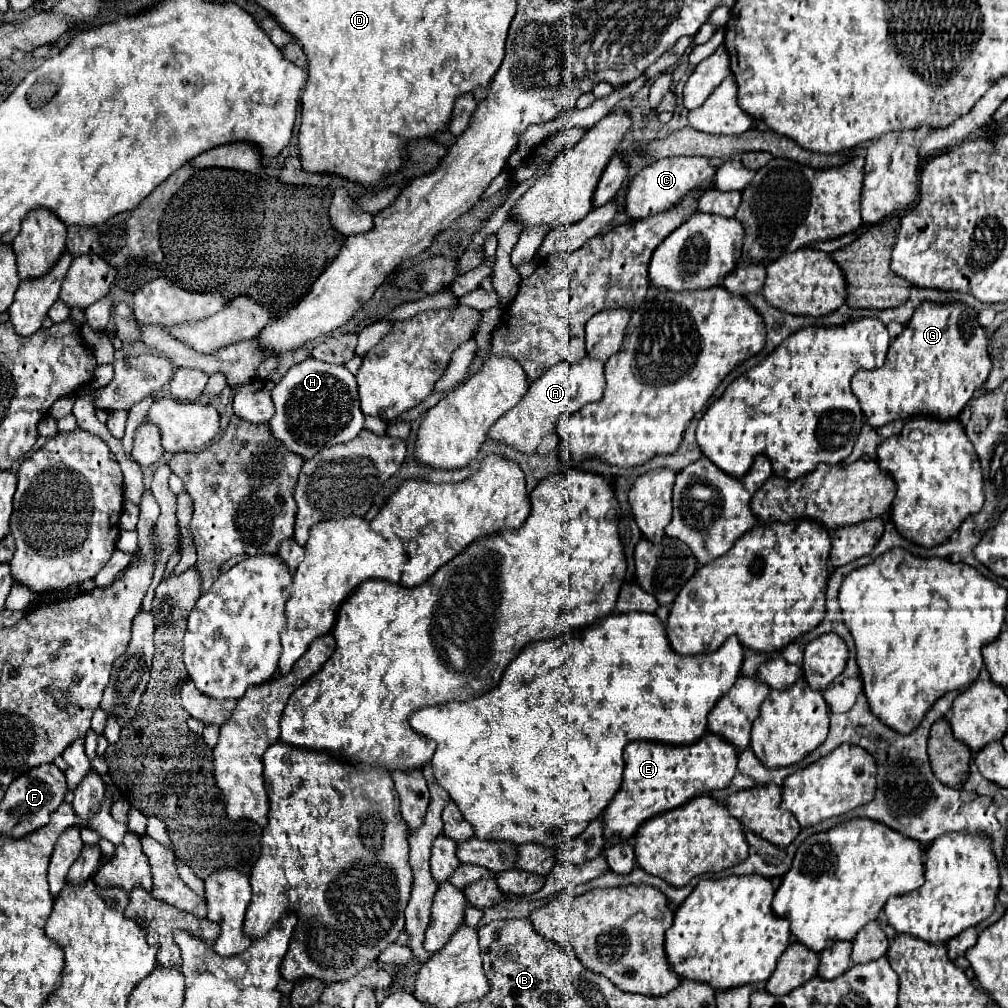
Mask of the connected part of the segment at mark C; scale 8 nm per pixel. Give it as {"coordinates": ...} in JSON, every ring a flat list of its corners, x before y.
{"coordinates":[[675,156,675,158,661,158,653,164,645,166,633,180,629,182,629,190,625,196,625,208,631,218,647,218,651,214,665,212,667,208,675,206,689,190,709,182,715,174,715,168,709,166,705,158,691,158,691,156]]}

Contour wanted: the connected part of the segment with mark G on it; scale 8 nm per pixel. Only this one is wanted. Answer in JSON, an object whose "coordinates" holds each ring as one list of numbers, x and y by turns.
{"coordinates":[[923,302,903,328,903,332,891,342,887,360,877,370,857,370,851,378,851,390,859,398,861,410,867,416,867,422,875,428,881,428,887,422,897,418,911,418,917,414,931,414,937,418,957,418,959,412,971,400,971,394,977,386,985,384,991,370,991,358,987,352,987,334,977,320,977,312,963,302]]}

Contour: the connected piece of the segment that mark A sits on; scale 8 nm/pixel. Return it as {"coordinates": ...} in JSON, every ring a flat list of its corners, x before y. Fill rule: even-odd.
{"coordinates":[[585,356,577,364,559,362,557,366,551,366,541,378,537,378,537,382,531,382,527,394,495,422,495,426,489,430,489,438,511,444,525,454,533,454,541,438,547,432,555,430,561,418,571,416,589,402,601,400,603,390,605,390,605,362,597,362,597,358,589,356]]}

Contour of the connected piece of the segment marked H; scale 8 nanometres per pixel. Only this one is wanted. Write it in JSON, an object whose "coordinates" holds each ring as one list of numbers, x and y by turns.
{"coordinates":[[305,358,301,364,295,364,293,368,287,370,287,374,275,384,271,394,275,402,275,416,269,422,271,432,289,450,301,454,303,458,311,458,323,448,329,448,333,444,349,442,363,430,363,412,359,408,357,382,355,376,341,364,325,364,325,362,317,362,315,358]]}

